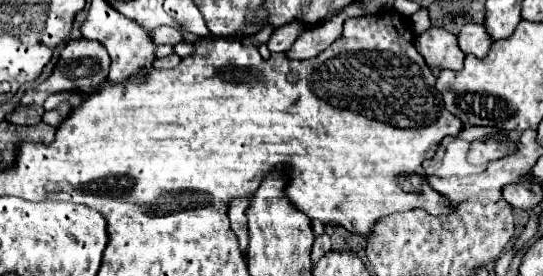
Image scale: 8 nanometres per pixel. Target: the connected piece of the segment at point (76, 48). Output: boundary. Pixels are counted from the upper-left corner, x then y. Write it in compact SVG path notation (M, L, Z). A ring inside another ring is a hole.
M85 38L69 40L65 44L65 48L61 50L59 62L55 64L51 76L47 80L43 80L39 86L35 86L31 90L25 90L23 96L21 96L21 104L23 106L29 106L29 104L39 104L41 106L51 92L71 90L71 88L97 88L107 80L109 64L111 64L111 58L109 58L109 54L107 54L107 50L105 50L105 46L101 42L85 40Z

